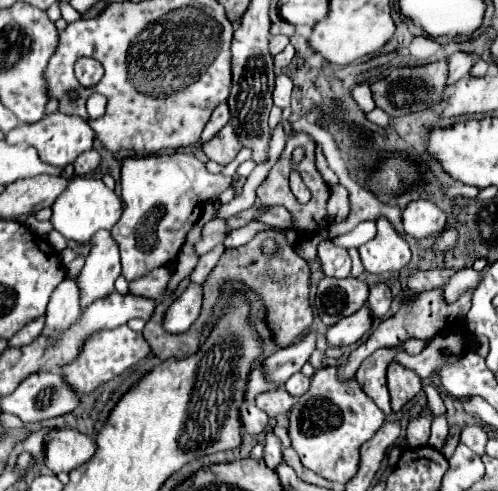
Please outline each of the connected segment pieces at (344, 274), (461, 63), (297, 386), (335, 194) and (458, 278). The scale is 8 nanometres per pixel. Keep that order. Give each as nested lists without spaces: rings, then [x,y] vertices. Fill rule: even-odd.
[[[330,240],[320,242],[320,250],[318,250],[318,260],[322,264],[322,272],[326,276],[334,276],[334,278],[348,278],[350,276],[350,256],[344,248],[334,246]]]
[[[456,52],[448,58],[448,86],[458,82],[462,76],[466,76],[470,72],[474,64],[474,58],[470,54],[464,54],[464,52]]]
[[[302,372],[294,374],[288,382],[286,382],[286,392],[290,392],[294,398],[300,398],[308,388],[310,388],[310,378],[306,378]]]
[[[332,186],[332,196],[328,202],[328,214],[332,222],[342,222],[348,216],[350,204],[348,204],[348,190],[344,186]]]
[[[462,268],[462,270],[458,270],[450,278],[450,282],[446,284],[446,288],[444,288],[444,300],[448,304],[456,302],[460,294],[464,294],[468,290],[474,290],[476,284],[480,284],[480,280],[482,280],[482,272],[476,272],[474,268]]]

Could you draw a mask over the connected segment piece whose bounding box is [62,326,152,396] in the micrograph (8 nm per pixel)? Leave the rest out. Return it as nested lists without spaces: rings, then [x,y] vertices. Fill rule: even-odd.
[[[120,326],[120,328],[112,328],[112,330],[100,330],[100,332],[90,334],[86,338],[84,346],[80,348],[80,354],[76,356],[76,360],[72,364],[68,364],[66,368],[62,368],[64,380],[66,380],[66,384],[70,384],[70,388],[78,396],[92,394],[100,384],[120,376],[124,370],[128,370],[130,366],[148,358],[150,354],[152,354],[152,350],[150,350],[150,344],[144,340],[144,336],[140,332],[130,330],[128,326]]]

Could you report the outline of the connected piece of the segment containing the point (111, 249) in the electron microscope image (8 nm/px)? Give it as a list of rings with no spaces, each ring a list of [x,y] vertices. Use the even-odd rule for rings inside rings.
[[[98,232],[90,242],[94,244],[92,252],[76,278],[82,308],[110,296],[114,292],[114,282],[120,276],[120,256],[110,232]]]

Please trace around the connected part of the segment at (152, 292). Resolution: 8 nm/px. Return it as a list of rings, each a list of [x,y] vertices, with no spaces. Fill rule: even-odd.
[[[158,268],[152,270],[148,276],[142,276],[134,282],[130,282],[130,292],[136,296],[144,296],[144,298],[154,298],[154,300],[162,300],[166,296],[168,290],[168,282],[174,276],[174,268]]]

